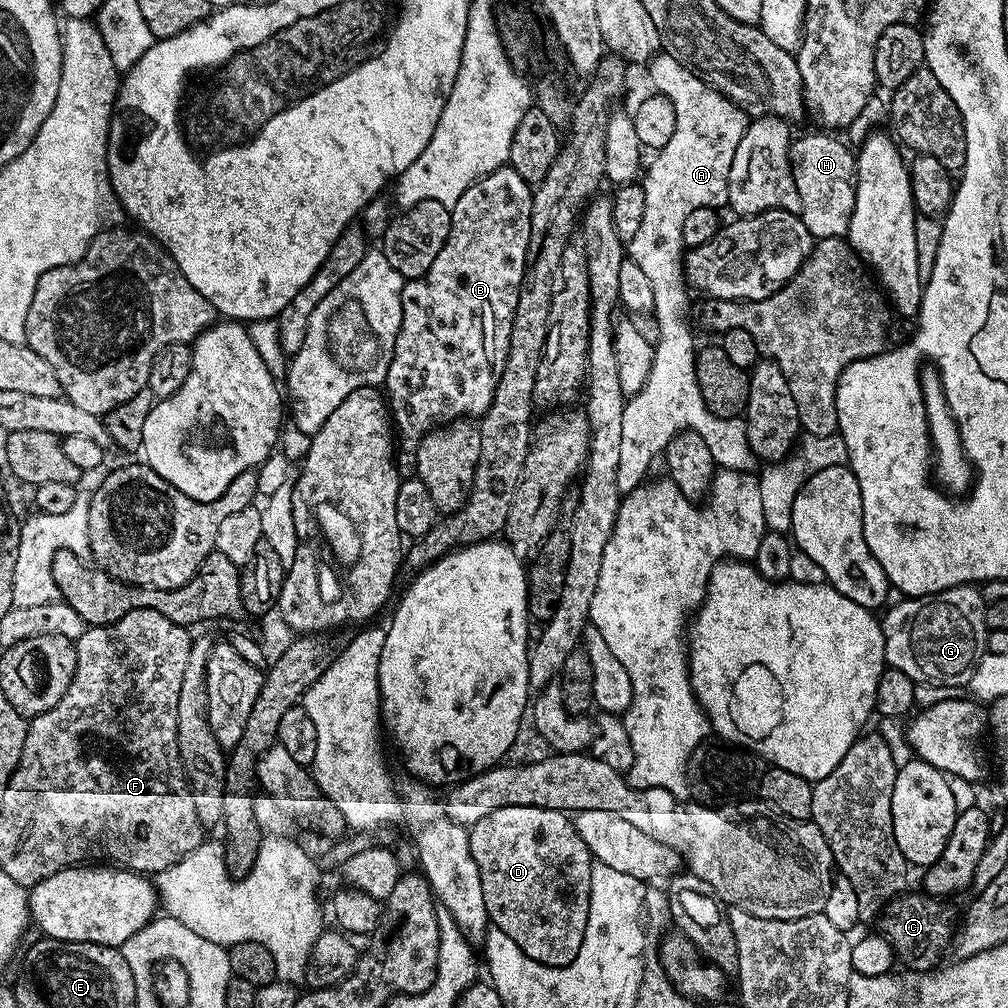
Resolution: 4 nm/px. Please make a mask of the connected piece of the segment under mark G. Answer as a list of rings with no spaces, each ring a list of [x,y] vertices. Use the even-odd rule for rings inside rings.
[[[964,583],[945,592],[935,592],[932,596],[904,598],[901,601],[901,604],[893,603],[882,616],[887,667],[902,670],[902,674],[906,674],[916,685],[932,684],[949,690],[960,688],[963,684],[964,687],[971,685],[974,670],[988,652],[989,630],[983,591]]]

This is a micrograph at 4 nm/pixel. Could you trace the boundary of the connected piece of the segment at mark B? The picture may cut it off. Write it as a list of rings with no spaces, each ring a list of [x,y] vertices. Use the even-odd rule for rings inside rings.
[[[510,166],[494,170],[478,182],[471,184],[466,190],[466,194],[462,194],[462,198],[458,198],[458,202],[450,209],[452,214],[450,234],[442,246],[442,250],[438,250],[438,258],[434,258],[434,262],[430,262],[430,270],[426,270],[426,274],[422,274],[417,280],[405,283],[402,290],[402,326],[398,330],[398,338],[386,381],[386,399],[390,405],[390,415],[399,439],[401,436],[404,440],[418,442],[426,432],[432,431],[433,428],[443,425],[453,418],[479,418],[490,406],[490,402],[494,398],[494,390],[498,386],[498,378],[502,378],[502,370],[506,366],[506,354],[510,350],[512,319],[514,318],[514,310],[518,306],[520,287],[524,281],[526,254],[530,246],[532,194],[533,189],[524,181],[522,174],[518,174]]]

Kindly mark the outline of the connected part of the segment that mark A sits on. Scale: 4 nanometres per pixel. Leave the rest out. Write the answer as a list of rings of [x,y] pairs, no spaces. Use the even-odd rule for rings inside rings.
[[[657,54],[647,65],[646,71],[652,79],[657,93],[666,98],[674,106],[674,114],[678,114],[678,122],[674,125],[674,134],[666,146],[662,146],[655,153],[656,160],[645,169],[642,176],[641,188],[644,191],[645,213],[638,233],[627,245],[626,252],[642,269],[642,274],[650,277],[650,287],[654,290],[654,317],[656,328],[660,331],[660,341],[654,344],[654,358],[650,366],[650,374],[642,386],[642,390],[631,393],[627,397],[622,410],[622,439],[620,457],[618,457],[618,490],[621,494],[633,492],[649,477],[648,467],[657,463],[658,457],[668,447],[678,432],[689,431],[702,434],[706,446],[710,446],[710,454],[714,454],[717,469],[738,470],[739,472],[755,473],[758,461],[754,450],[750,450],[748,437],[748,421],[740,416],[722,418],[714,414],[706,406],[700,393],[698,378],[696,377],[696,353],[698,343],[688,329],[688,320],[684,315],[688,312],[689,285],[683,268],[685,253],[682,238],[682,222],[686,222],[686,214],[690,210],[699,208],[723,209],[728,203],[728,179],[730,178],[730,162],[734,162],[734,154],[738,151],[738,142],[742,142],[742,134],[750,123],[745,109],[739,107],[733,100],[727,100],[721,92],[701,80],[696,73],[690,71],[685,64],[679,64],[673,56]]]

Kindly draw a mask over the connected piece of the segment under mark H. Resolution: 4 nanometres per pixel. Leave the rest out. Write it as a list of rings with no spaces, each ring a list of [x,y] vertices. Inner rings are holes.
[[[824,134],[828,136],[799,136],[797,135],[792,142],[792,173],[794,174],[794,186],[798,190],[798,194],[800,195],[800,210],[799,217],[800,221],[806,226],[806,230],[810,230],[810,234],[816,240],[825,240],[826,238],[830,238],[831,236],[838,236],[841,238],[847,237],[848,227],[850,226],[850,214],[854,210],[854,202],[856,201],[856,157],[854,155],[853,149],[848,149],[849,145],[845,143],[843,139],[835,140],[835,135],[832,134]]]

